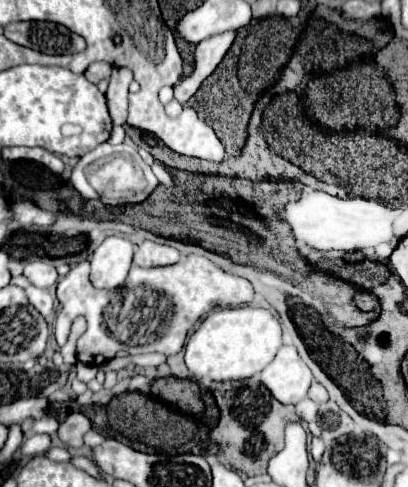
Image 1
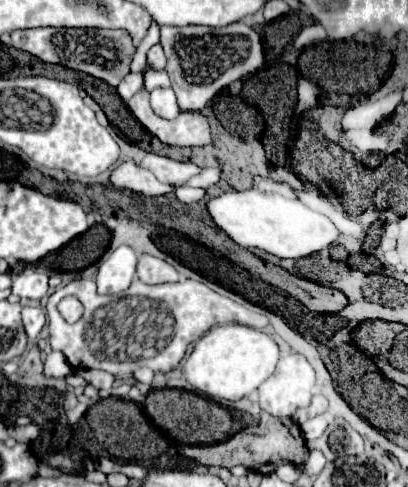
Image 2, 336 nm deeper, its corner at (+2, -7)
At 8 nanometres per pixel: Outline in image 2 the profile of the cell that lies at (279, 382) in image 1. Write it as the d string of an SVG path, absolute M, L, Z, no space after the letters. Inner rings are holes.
M301 354L283 356L277 362L275 374L259 386L259 404L265 412L269 412L273 416L293 416L299 408L309 406L311 396L313 396L311 394L313 384L315 384L315 370L305 360L305 356L301 356Z

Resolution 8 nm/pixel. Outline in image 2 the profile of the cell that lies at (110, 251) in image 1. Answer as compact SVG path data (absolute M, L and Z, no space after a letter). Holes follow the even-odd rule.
M119 246L101 266L97 274L99 294L119 294L125 292L135 276L137 254L129 246Z

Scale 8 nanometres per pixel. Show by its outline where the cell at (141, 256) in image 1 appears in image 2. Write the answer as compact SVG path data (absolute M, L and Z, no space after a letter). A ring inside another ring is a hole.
M145 254L139 258L137 278L145 284L165 284L165 282L177 282L179 274L175 268L171 268L171 264Z

